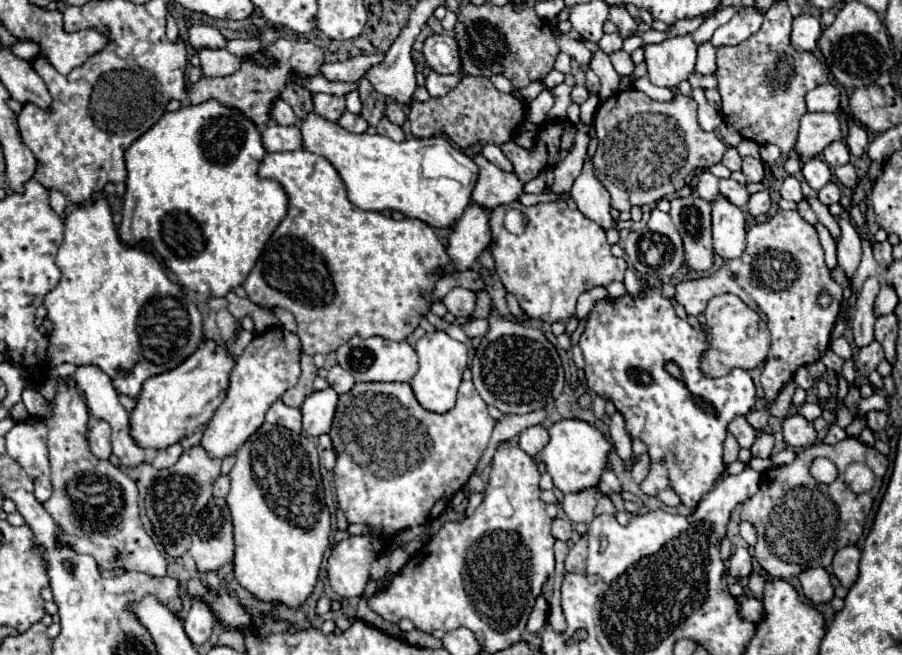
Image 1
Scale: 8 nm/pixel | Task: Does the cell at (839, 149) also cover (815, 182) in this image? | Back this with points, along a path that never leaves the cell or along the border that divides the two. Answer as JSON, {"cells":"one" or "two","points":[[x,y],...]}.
{"cells":"two","points":[[820,157],[825,163],[827,163],[827,165],[832,170]]}

